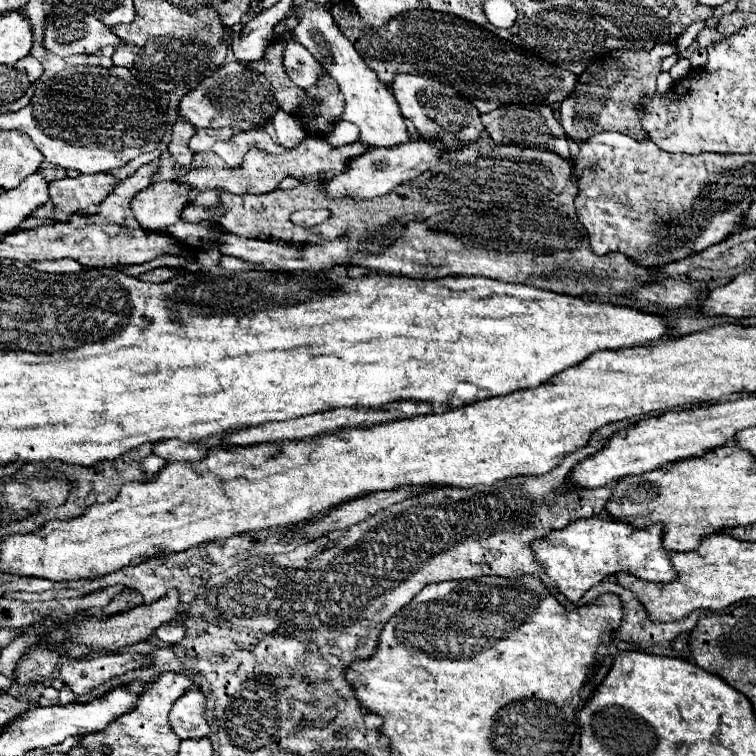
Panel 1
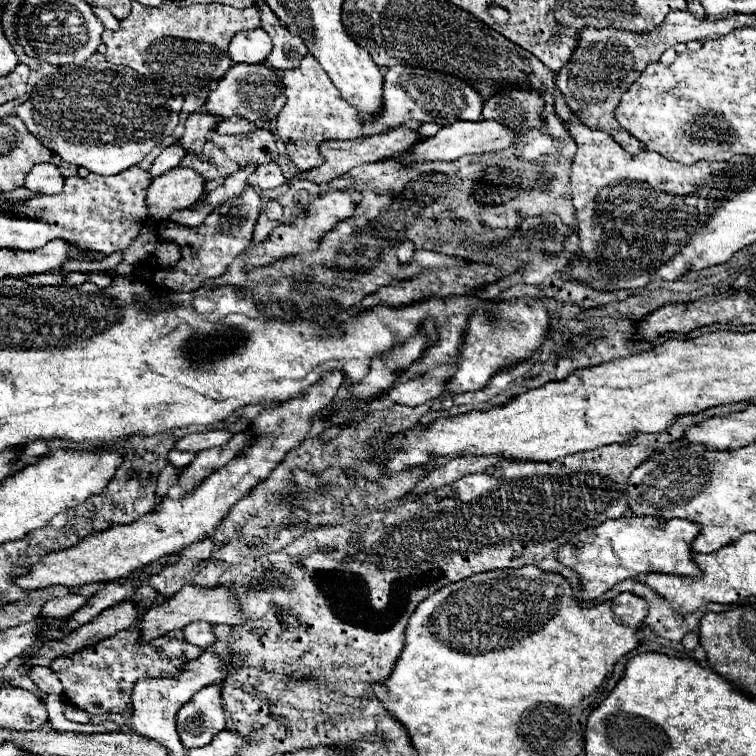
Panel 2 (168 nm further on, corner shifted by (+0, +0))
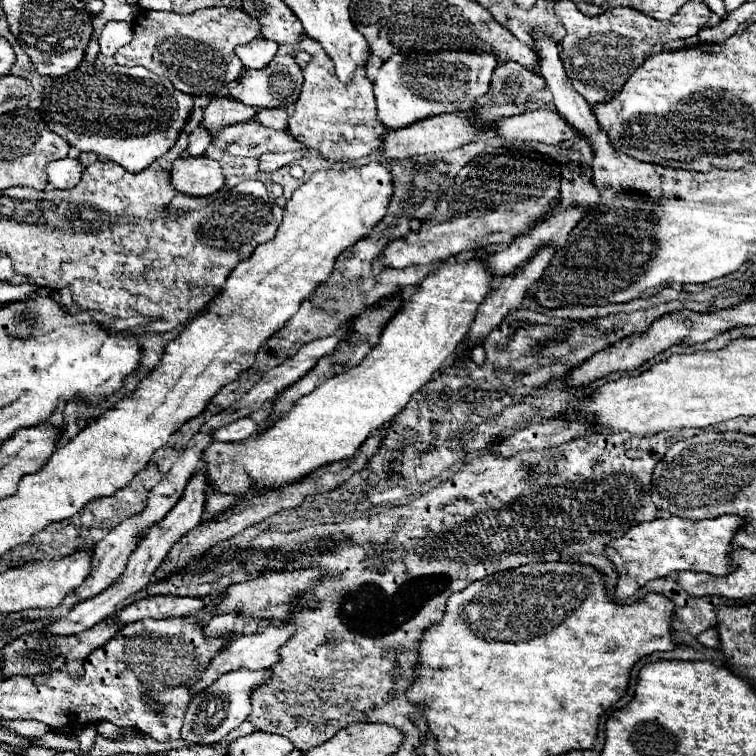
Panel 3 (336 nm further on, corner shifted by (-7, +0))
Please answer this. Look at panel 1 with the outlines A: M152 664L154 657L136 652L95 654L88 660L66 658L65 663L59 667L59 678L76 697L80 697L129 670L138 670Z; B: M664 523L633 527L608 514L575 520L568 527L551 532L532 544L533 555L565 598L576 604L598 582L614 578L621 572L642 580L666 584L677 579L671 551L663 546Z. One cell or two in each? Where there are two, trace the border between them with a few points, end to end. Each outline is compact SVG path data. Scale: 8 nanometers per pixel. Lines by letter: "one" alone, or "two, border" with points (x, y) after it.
A: one
B: one

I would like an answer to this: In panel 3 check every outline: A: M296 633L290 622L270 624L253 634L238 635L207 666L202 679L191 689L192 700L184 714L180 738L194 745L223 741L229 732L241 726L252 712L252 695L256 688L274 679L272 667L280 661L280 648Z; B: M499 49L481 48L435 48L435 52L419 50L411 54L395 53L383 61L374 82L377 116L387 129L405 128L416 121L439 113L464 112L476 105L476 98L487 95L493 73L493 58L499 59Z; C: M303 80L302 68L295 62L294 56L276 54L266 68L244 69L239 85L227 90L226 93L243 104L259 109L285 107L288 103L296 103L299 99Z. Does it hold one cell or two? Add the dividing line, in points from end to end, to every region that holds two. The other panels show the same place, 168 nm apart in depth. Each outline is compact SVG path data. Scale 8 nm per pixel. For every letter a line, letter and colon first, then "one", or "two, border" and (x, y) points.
A: two, border (268, 670), (266, 668), (249, 669), (247, 667), (232, 669), (192, 695)
B: one
C: one

